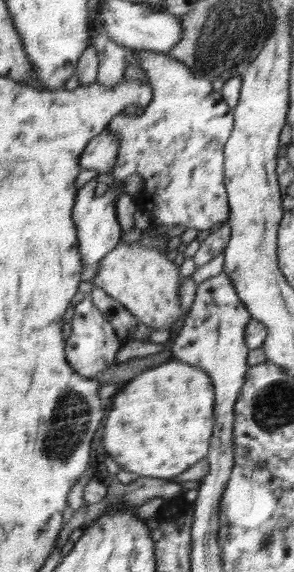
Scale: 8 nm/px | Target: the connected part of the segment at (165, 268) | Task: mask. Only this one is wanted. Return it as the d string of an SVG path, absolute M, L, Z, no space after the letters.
M118 242L96 265L96 277L92 280L94 287L100 287L110 297L117 299L128 309L140 323L156 329L170 329L182 316L182 307L179 299L179 266L166 258L166 253L160 252L152 246L142 246L142 242Z

